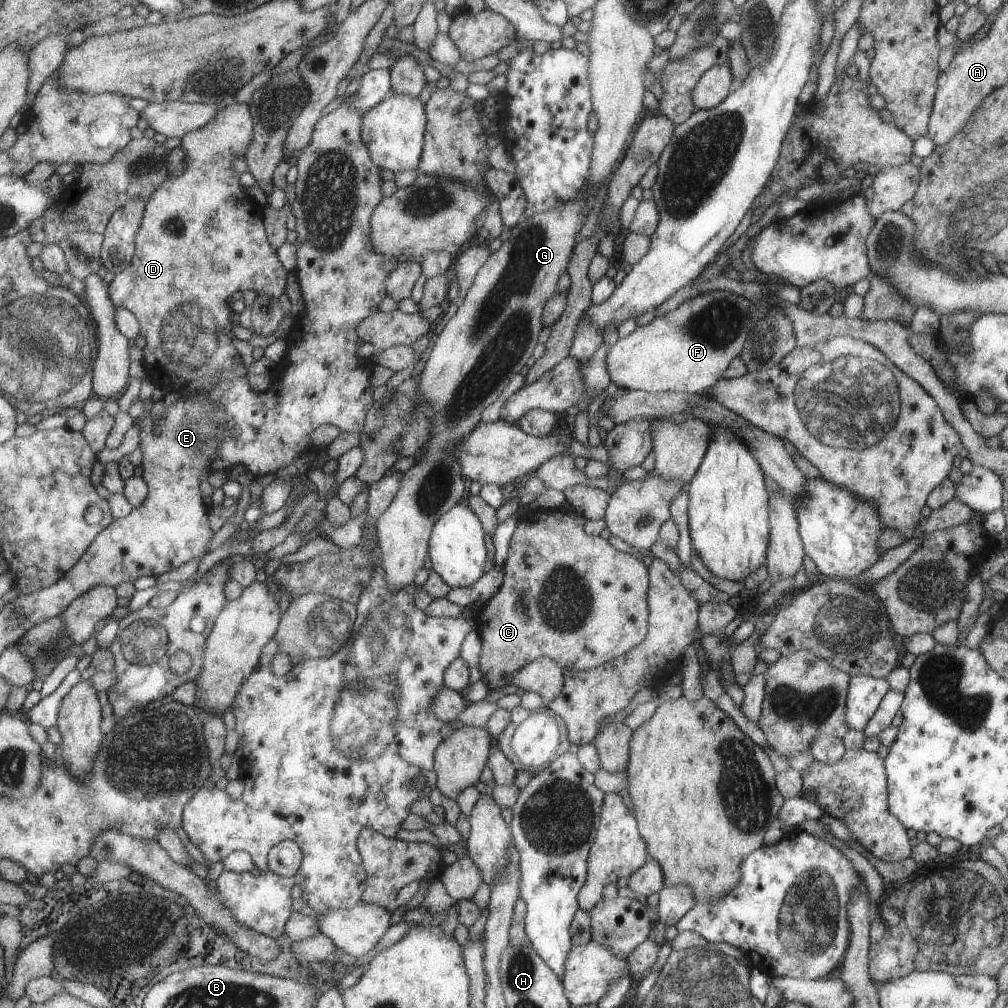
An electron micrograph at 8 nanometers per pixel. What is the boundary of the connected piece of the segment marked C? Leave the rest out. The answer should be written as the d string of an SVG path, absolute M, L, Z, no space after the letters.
M528 508L526 515L519 518L516 530L512 535L510 552L503 564L504 580L502 586L474 615L476 629L482 636L481 650L476 658L481 660L479 664L481 674L486 676L490 690L501 689L507 685L507 681L514 677L516 673L540 657L554 659L554 662L557 662L562 669L568 668L576 672L584 672L585 670L606 665L608 661L621 658L647 638L649 610L646 598L649 592L649 568L644 565L642 560L636 557L636 554L614 550L614 546L610 546L610 542L604 540L601 535L588 536L584 532L584 524L586 524L585 516L580 516L574 510L565 511L564 509L544 512Z

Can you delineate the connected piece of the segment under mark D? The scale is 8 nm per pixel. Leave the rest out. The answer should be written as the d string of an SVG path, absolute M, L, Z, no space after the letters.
M233 103L219 108L202 128L184 134L181 145L186 153L185 169L176 177L169 176L167 182L160 186L147 200L142 224L135 238L135 256L131 265L122 273L115 274L110 282L110 297L116 307L128 309L139 322L140 335L147 345L144 347L142 362L152 368L152 322L154 332L160 338L162 318L176 306L194 304L210 312L216 322L220 322L222 334L232 332L232 312L230 296L237 290L252 288L260 295L279 298L287 289L289 272L278 260L272 248L264 224L262 224L262 204L256 204L245 188L238 184L238 173L232 168L236 157L244 156L247 146L251 144L255 132L254 116L246 103Z

